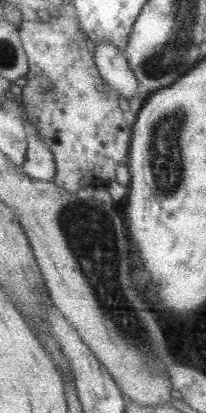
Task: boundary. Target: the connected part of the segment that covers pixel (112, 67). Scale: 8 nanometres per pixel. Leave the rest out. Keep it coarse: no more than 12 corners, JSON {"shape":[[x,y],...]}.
{"shape":[[96,45],[94,62],[103,79],[130,100],[138,79],[115,45]]}

